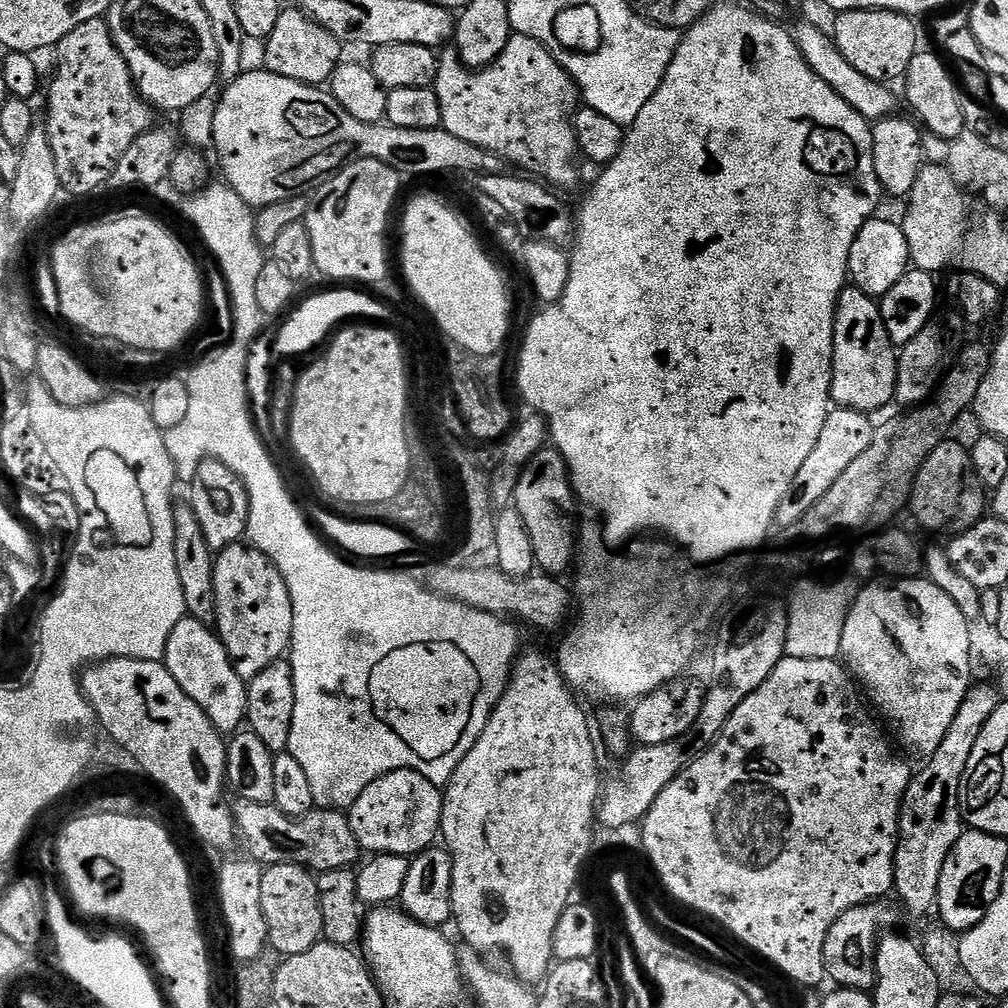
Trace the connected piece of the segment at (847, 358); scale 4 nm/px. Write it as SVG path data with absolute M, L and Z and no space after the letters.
M845 286L836 299L834 350L832 351L832 404L876 414L896 398L898 348L890 342L879 303L862 290Z

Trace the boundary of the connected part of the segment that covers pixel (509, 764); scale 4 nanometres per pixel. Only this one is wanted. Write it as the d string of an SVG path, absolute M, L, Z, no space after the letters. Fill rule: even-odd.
M525 651L523 655L517 659L513 669L512 677L508 682L508 688L502 694L502 698L498 702L498 706L492 712L491 718L486 722L486 730L482 730L482 734L478 738L478 742L474 742L474 746L470 750L470 754L466 754L466 758L462 758L462 762L458 766L458 770L454 770L452 780L443 789L442 795L444 798L444 809L442 810L442 818L440 819L440 836L442 837L443 847L448 849L448 852L452 855L452 920L458 931L464 935L464 940L469 944L469 949L475 950L477 953L485 954L484 952L505 952L508 955L508 960L512 963L515 979L523 982L528 986L539 985L541 981L548 976L550 969L554 964L554 957L552 955L552 942L554 940L554 926L558 924L558 918L562 918L565 908L568 907L570 901L573 899L572 891L576 888L576 879L580 876L580 867L584 864L584 859L588 856L588 851L592 848L592 842L594 846L594 830L592 834L592 824L594 828L594 821L596 820L596 806L600 799L600 789L602 787L602 775L596 769L596 744L597 741L594 739L594 732L588 729L588 716L580 709L581 701L574 695L573 689L568 687L568 683L564 681L563 676L560 675L557 665L553 663L551 659L548 660L540 652L528 652Z

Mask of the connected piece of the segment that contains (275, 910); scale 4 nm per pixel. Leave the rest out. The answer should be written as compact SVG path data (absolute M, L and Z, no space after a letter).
M269 864L264 868L262 878L262 914L266 918L268 944L271 951L280 953L287 958L294 954L306 954L315 944L321 943L324 931L322 930L322 910L318 898L316 876L307 868L298 864Z

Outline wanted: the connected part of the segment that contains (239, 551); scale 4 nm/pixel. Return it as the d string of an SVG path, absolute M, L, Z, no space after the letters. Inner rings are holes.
M241 542L231 544L229 548L215 553L214 559L214 598L216 599L215 631L220 641L226 646L226 654L237 674L249 682L262 670L276 660L281 659L289 651L294 630L294 610L290 602L290 594L286 590L286 582L279 570L272 565L257 548Z

